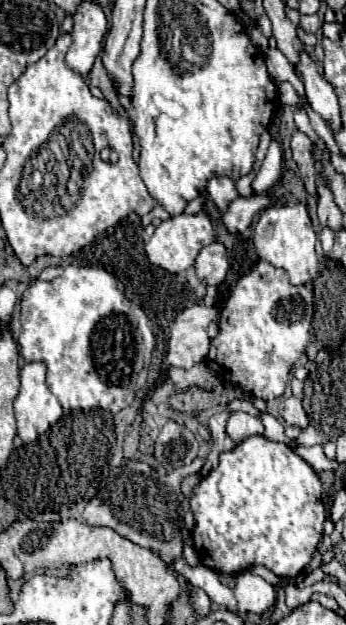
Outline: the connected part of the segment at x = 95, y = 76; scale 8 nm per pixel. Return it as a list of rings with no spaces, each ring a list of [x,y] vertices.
[[[101,55],[95,59],[95,63],[93,63],[93,67],[91,67],[91,71],[89,71],[87,79],[89,79],[89,85],[91,85],[91,87],[99,87],[99,89],[103,91],[105,99],[109,101],[115,111],[123,113],[123,109],[121,109],[121,105],[119,101],[117,101],[115,89],[113,89],[113,81],[109,79],[109,75],[107,75],[107,71],[105,71],[105,67],[103,67]]]

